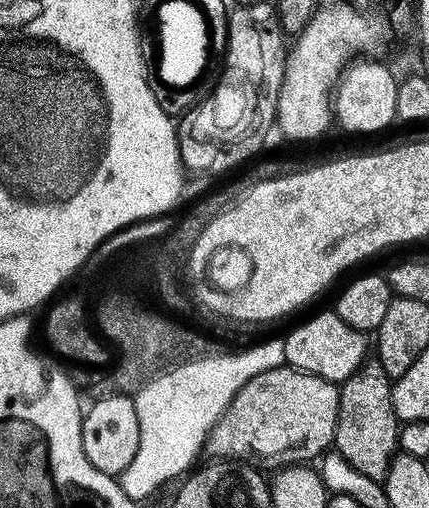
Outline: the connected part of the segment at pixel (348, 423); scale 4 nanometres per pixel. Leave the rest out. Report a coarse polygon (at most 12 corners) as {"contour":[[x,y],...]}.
{"contour":[[377,357],[340,384],[333,447],[381,481],[398,454],[394,380]]}

